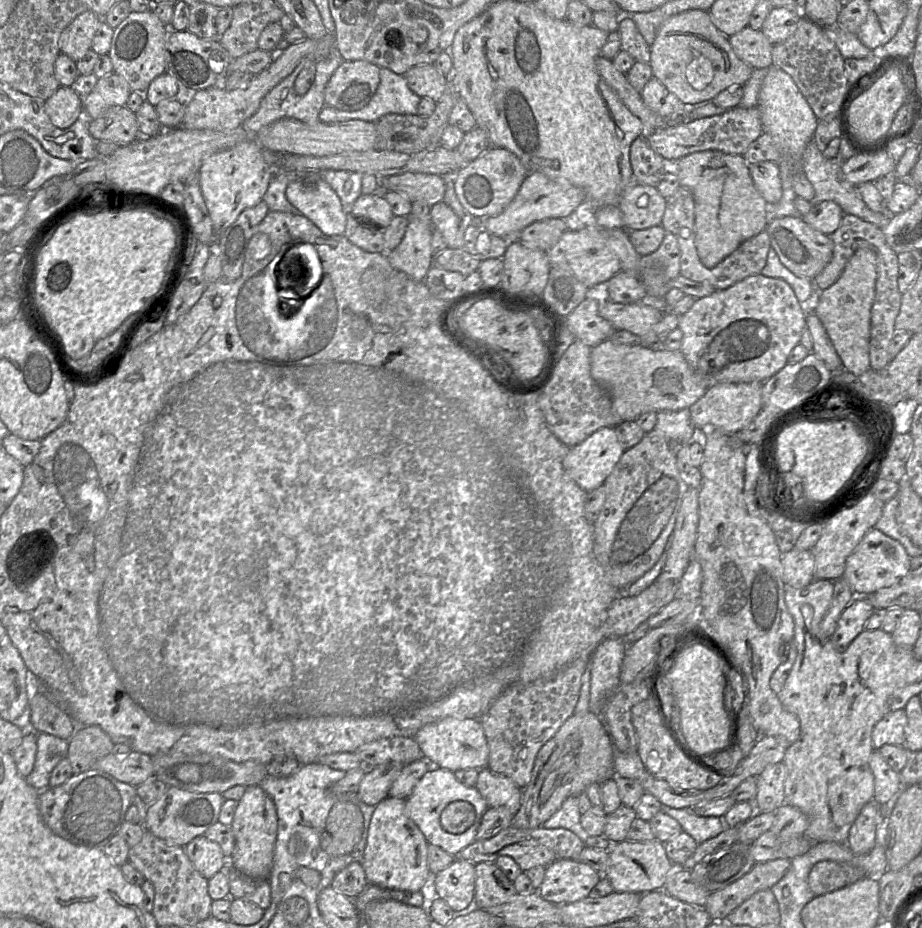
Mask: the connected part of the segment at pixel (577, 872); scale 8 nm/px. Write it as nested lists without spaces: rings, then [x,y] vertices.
[[[562,859],[546,867],[537,893],[552,904],[574,903],[589,896],[602,876],[579,860]]]

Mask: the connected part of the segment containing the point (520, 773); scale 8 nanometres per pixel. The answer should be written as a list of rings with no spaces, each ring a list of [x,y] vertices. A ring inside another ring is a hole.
[[[595,649],[587,656],[576,658],[550,678],[530,684],[510,685],[495,699],[481,718],[489,748],[486,768],[508,777],[521,789],[529,784],[539,750],[575,713],[582,676],[594,651]]]

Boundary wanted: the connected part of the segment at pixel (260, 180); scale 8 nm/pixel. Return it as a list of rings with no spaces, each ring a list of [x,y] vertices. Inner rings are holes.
[[[255,140],[240,142],[208,157],[200,168],[200,188],[215,232],[225,231],[243,210],[262,201],[272,178],[265,151]]]

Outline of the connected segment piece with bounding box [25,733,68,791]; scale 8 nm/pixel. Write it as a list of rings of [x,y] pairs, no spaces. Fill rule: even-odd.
[[[38,733],[36,742],[34,767],[25,780],[37,791],[42,791],[49,788],[52,770],[67,756],[68,741],[52,734]]]

